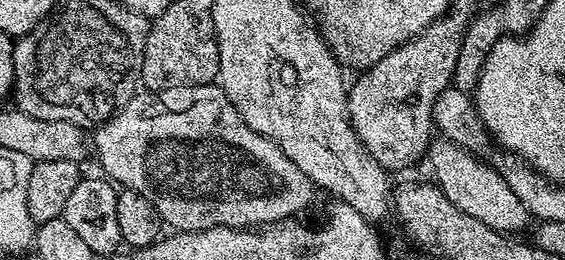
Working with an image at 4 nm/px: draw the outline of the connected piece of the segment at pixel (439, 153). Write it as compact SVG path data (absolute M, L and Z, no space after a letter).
M446 138L434 139L426 149L426 163L429 162L435 179L434 185L444 198L455 208L472 219L486 224L493 231L513 236L521 231L529 221L526 209L518 197L511 192L501 174L498 174L488 163L481 163L474 155Z

